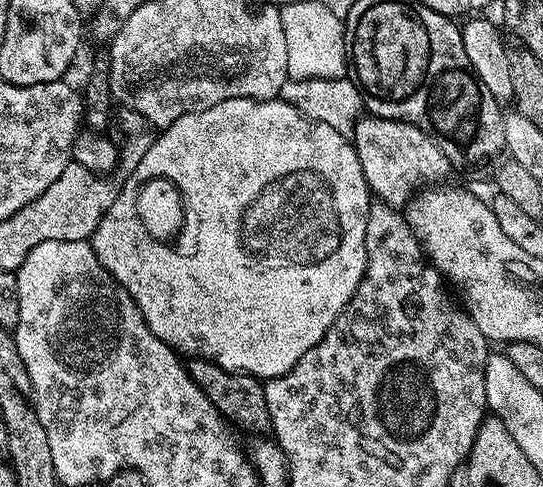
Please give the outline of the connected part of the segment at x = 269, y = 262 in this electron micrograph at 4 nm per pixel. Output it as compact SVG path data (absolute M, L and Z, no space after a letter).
M279 97L274 99L231 99L230 101L218 101L218 105L210 105L210 109L202 109L201 111L186 113L182 117L178 117L178 121L174 121L168 127L163 128L153 138L150 149L146 149L146 157L142 157L142 161L138 161L138 169L134 169L134 173L127 175L123 182L124 184L119 184L110 209L106 209L102 221L98 221L98 225L94 229L90 240L92 249L98 257L98 261L102 261L105 269L112 274L113 279L130 293L130 297L134 301L134 305L138 305L146 325L150 325L150 333L154 333L154 337L161 339L167 347L171 347L177 353L183 353L188 357L209 359L210 362L222 369L227 371L244 371L247 375L255 375L261 381L273 379L290 369L294 369L294 365L298 365L302 353L306 353L315 343L322 341L322 337L328 332L330 325L334 325L336 318L344 312L344 306L354 297L354 293L362 281L364 270L368 264L368 254L366 253L366 217L368 216L368 208L370 206L370 192L366 177L362 173L362 165L358 161L358 153L352 148L348 137L338 133L335 129L330 129L328 125L312 122L299 112L294 105L284 103Z

